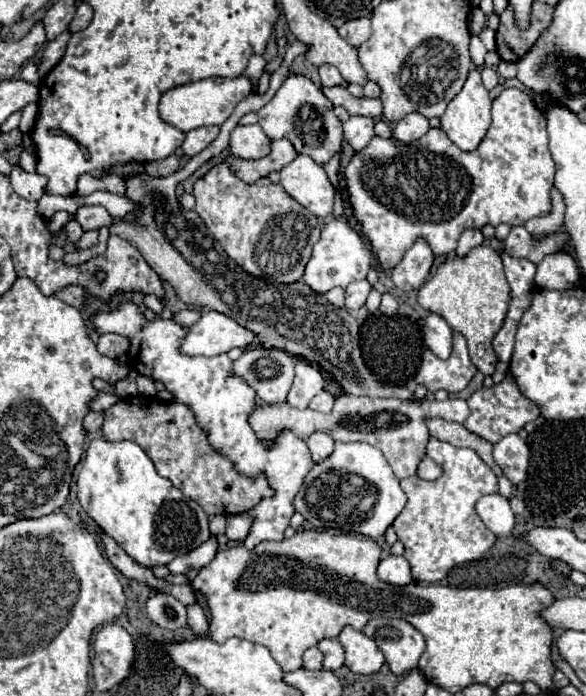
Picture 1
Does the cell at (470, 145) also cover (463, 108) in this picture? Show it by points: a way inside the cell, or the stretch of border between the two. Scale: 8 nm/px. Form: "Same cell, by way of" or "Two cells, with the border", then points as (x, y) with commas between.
Same cell, by way of (471, 145)

